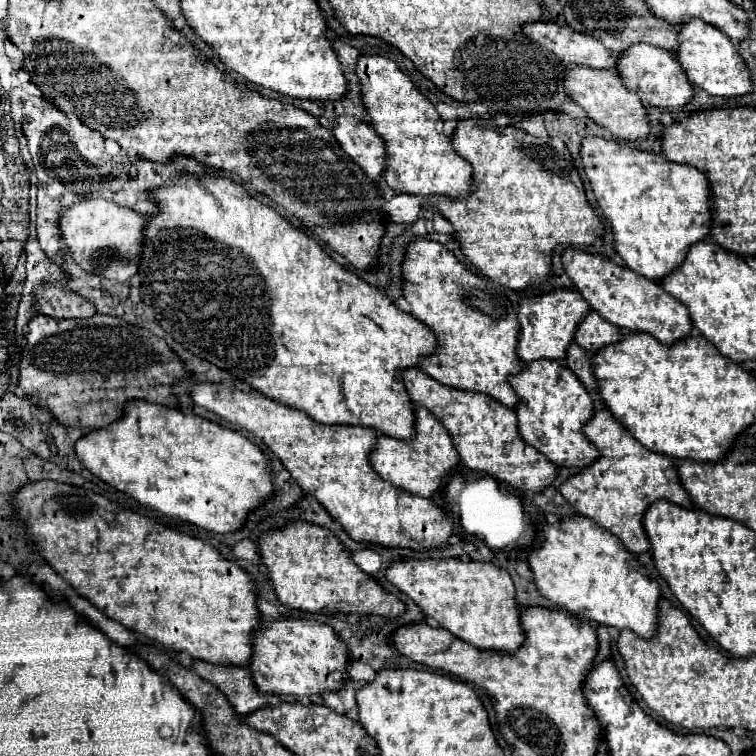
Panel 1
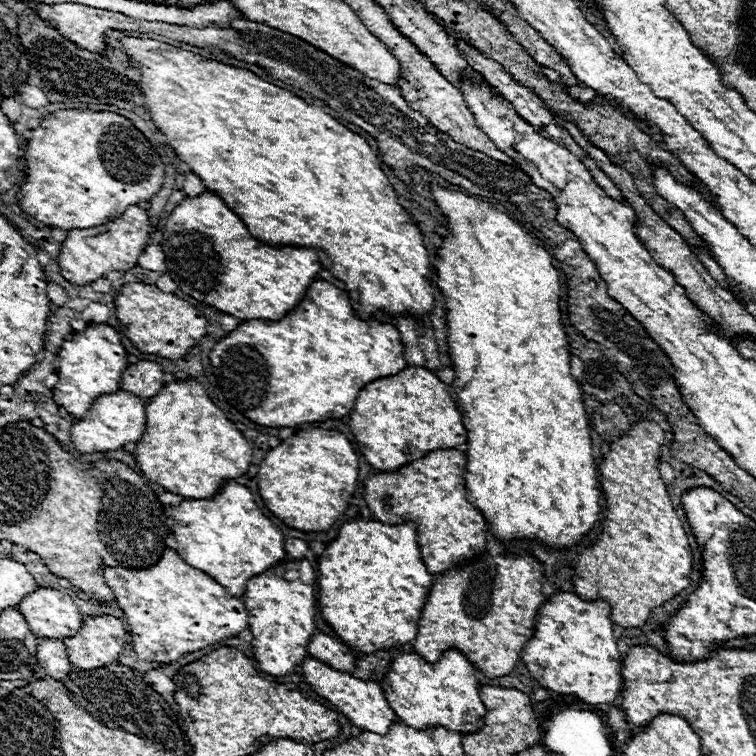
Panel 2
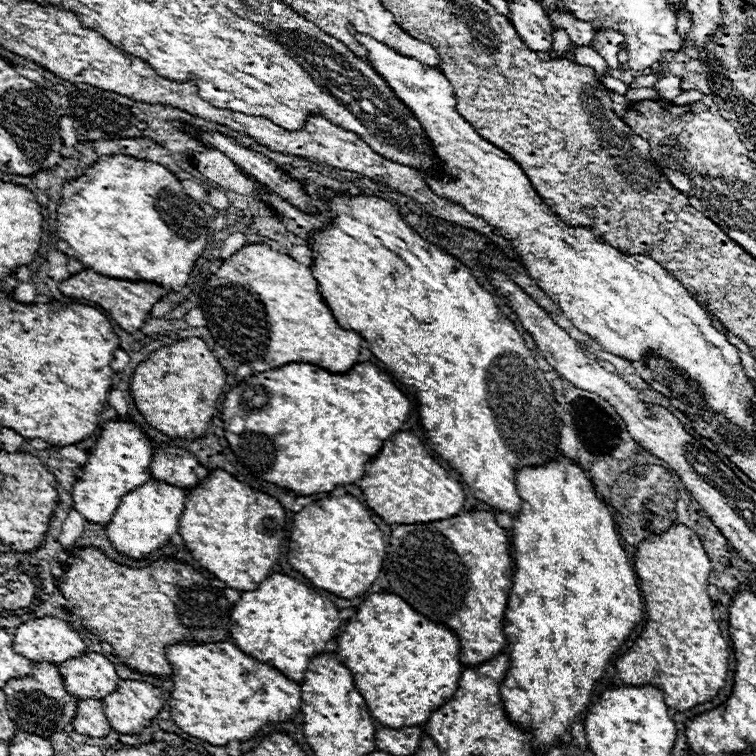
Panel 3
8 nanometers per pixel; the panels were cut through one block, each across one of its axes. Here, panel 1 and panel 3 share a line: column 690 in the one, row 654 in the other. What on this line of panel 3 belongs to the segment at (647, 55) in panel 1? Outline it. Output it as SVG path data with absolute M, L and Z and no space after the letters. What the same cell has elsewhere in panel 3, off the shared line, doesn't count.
M96 652L62 662L58 670L66 682L66 690L78 700L102 700L120 684L114 664Z

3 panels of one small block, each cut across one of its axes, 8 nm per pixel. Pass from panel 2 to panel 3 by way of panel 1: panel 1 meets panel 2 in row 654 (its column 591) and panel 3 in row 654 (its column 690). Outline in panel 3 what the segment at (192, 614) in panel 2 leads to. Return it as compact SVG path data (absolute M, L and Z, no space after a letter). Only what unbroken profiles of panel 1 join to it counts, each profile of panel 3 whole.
M216 642L216 644L204 644L204 646L174 644L166 648L166 658L174 670L174 676L172 676L174 692L172 692L172 698L168 700L172 720L186 734L200 738L212 746L224 746L232 740L246 742L250 738L256 738L264 726L294 720L300 712L300 706L302 706L300 686L288 680L276 668L270 668L268 664L260 664L254 658L246 656L238 646L230 642Z

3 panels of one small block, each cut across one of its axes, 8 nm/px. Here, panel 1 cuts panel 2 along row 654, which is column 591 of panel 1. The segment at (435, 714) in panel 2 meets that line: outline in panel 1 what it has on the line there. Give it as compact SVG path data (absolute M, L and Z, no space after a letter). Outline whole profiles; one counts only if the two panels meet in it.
M538 360L526 366L520 374L510 376L510 384L520 396L514 410L518 414L520 434L530 446L556 466L566 468L586 468L600 458L598 448L582 432L582 426L594 416L594 402L568 366L554 360Z

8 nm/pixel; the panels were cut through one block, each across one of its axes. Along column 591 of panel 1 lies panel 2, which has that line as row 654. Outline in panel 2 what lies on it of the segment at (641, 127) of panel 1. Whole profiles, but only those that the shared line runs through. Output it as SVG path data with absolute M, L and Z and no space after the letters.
M86 616L78 634L64 638L70 662L80 670L116 662L126 644L124 622L114 616Z

